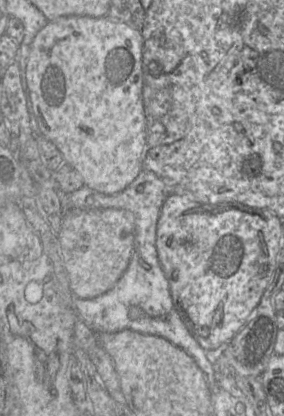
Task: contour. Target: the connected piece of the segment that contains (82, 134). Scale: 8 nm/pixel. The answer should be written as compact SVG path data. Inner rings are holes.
M64 16L48 23L36 34L30 46L26 64L26 98L30 100L39 131L62 153L69 164L83 178L84 185L103 194L113 195L127 188L144 169L146 151L146 117L143 104L143 36L141 31L108 16Z

